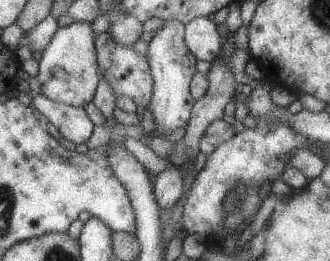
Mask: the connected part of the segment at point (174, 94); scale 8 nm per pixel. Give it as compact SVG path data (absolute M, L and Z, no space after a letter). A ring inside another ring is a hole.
M164 20L163 27L154 32L147 45L145 59L149 63L149 73L153 77L153 89L147 109L151 113L155 130L167 133L184 128L189 121L194 102L189 88L191 79L196 73L195 63L197 63L184 42L184 24L175 20Z

